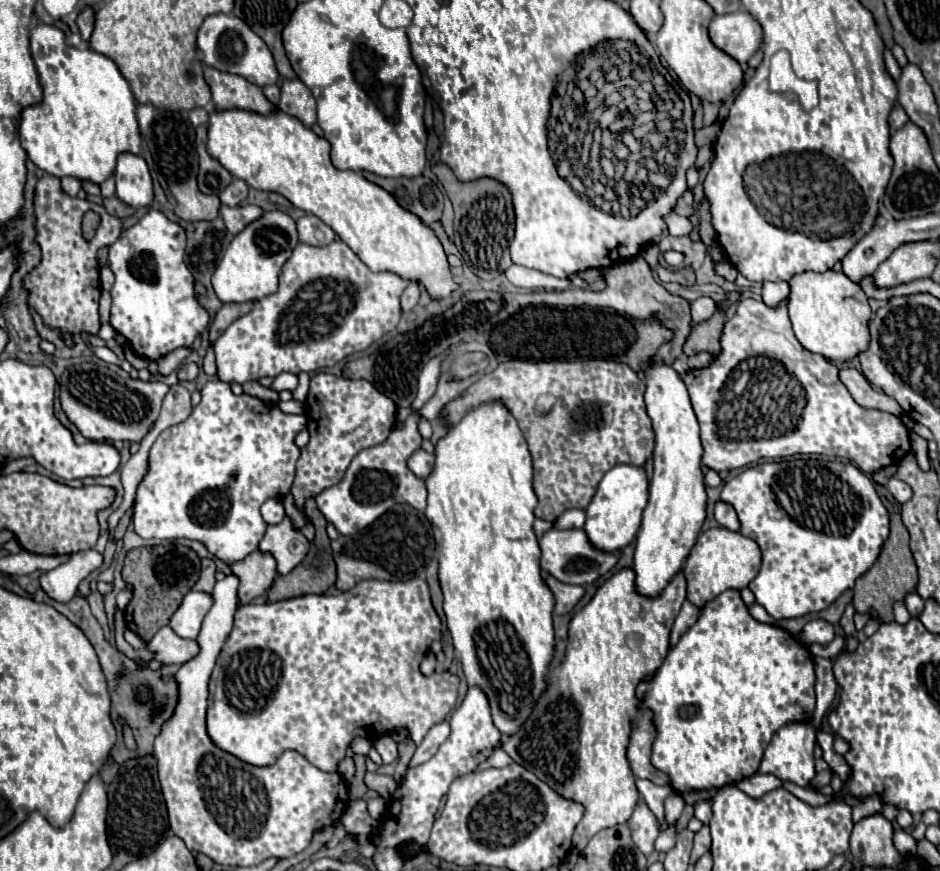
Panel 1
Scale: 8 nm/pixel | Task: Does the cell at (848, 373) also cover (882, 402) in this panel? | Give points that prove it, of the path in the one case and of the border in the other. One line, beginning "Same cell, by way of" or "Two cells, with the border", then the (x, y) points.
Same cell, by way of (877, 396)

